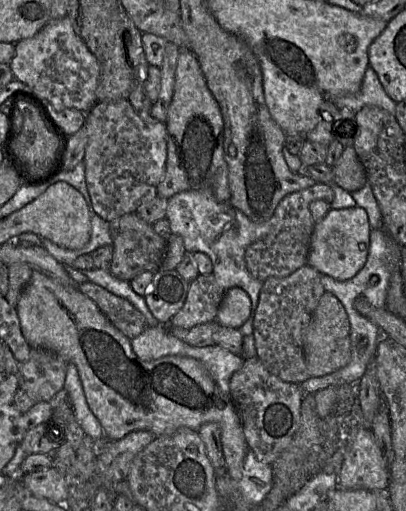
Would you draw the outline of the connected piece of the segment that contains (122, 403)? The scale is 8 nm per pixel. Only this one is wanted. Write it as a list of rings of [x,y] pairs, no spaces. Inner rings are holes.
[[[33,270],[16,310],[23,337],[31,348],[50,351],[67,364],[76,366],[89,407],[101,423],[107,440],[120,440],[133,431],[148,431],[158,438],[171,435],[180,428],[198,431],[203,424],[216,422],[221,427],[226,470],[234,481],[242,478],[249,447],[240,416],[230,396],[220,392],[200,361],[183,356],[164,356],[151,361],[140,359],[132,349],[131,340],[112,324],[93,300],[77,287],[64,285],[38,270]]]

